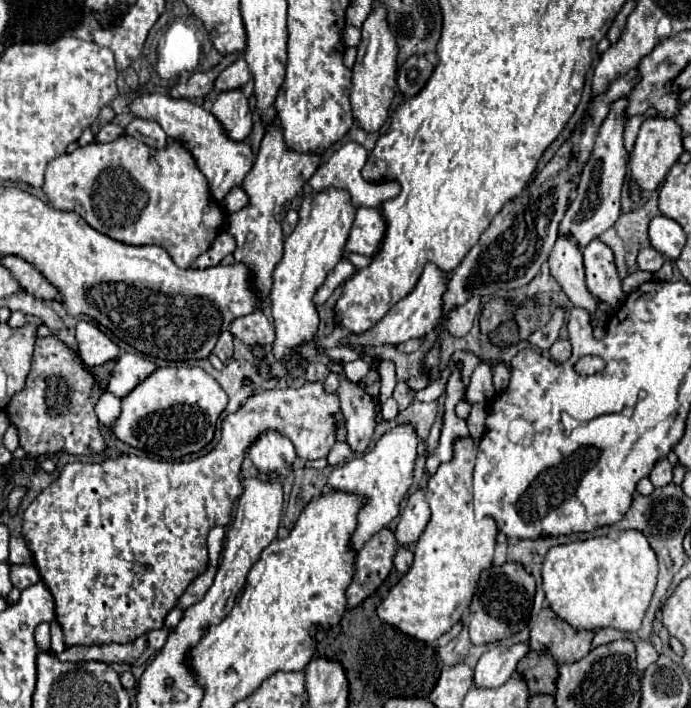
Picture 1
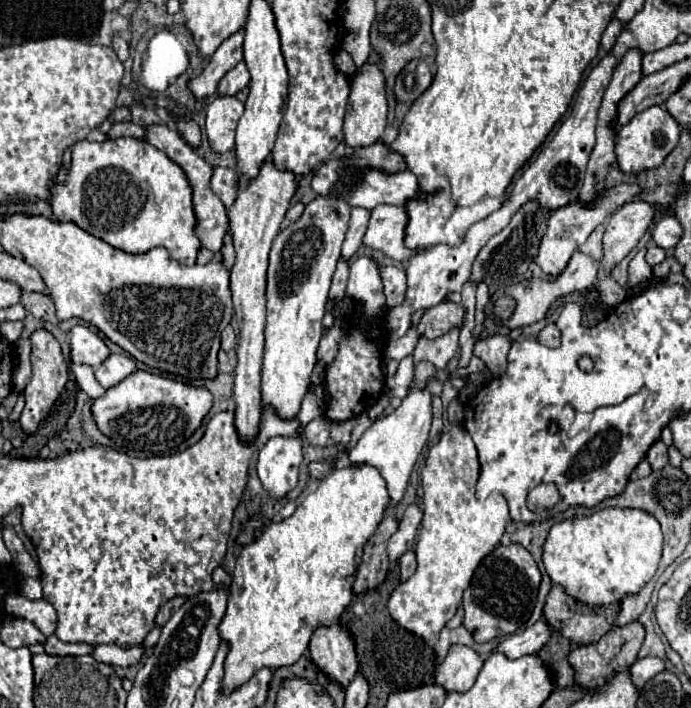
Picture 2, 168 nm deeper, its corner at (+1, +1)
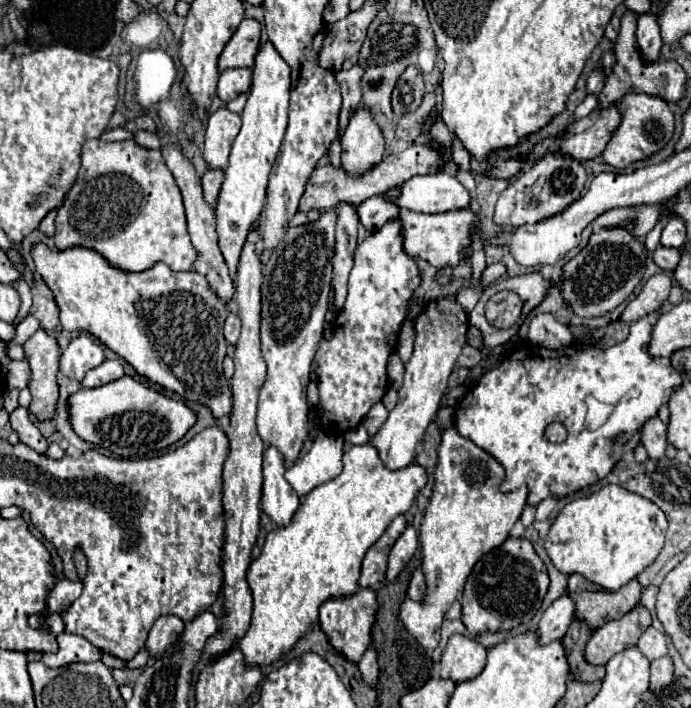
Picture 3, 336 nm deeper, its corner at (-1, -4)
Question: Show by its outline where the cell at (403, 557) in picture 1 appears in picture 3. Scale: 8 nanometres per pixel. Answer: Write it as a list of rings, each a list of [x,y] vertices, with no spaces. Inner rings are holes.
[[[414,569],[412,579],[410,579],[410,585],[408,585],[408,597],[414,599],[414,601],[420,601],[422,595],[424,595],[424,589],[426,589],[424,575],[422,575],[420,569]]]

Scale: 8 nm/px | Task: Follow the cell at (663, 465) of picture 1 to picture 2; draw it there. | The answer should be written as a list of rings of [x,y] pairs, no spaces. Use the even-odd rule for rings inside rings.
[[[656,440],[650,450],[646,452],[646,460],[650,462],[652,470],[658,470],[658,468],[664,468],[668,464],[668,454],[666,454],[666,446],[662,440]]]

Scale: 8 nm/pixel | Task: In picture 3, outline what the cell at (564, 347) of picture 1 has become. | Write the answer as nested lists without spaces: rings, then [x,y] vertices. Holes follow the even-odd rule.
[[[548,313],[536,315],[534,319],[530,319],[528,339],[534,345],[546,347],[546,349],[560,349],[560,347],[564,347],[564,345],[568,345],[568,343],[574,341],[570,329],[564,323],[556,321]]]

